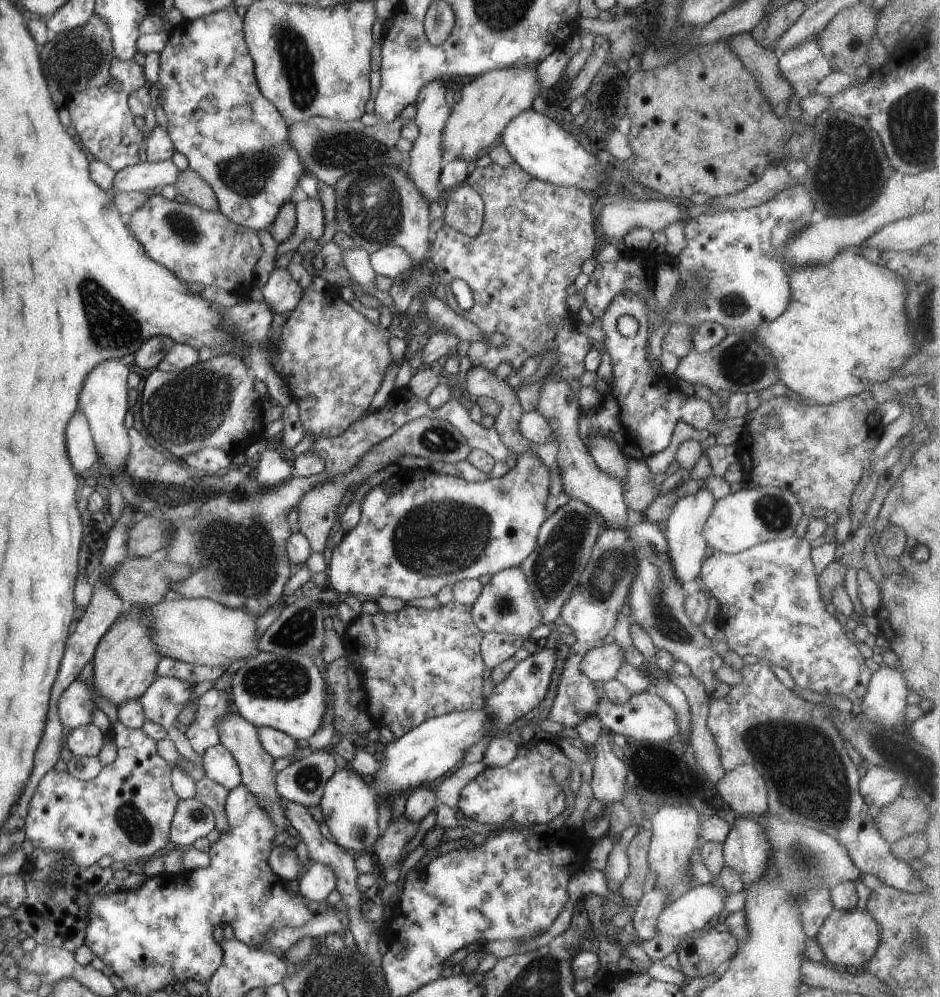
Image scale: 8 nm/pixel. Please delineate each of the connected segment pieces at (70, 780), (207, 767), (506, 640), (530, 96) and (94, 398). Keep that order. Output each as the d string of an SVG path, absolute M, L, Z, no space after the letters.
M117 719L112 725L113 729L113 742L116 746L116 758L110 764L101 767L101 770L97 773L97 776L90 778L89 780L82 781L71 776L66 770L55 771L53 769L48 770L38 782L38 785L33 791L31 800L27 807L27 814L24 818L24 837L31 841L33 847L40 847L44 851L55 851L57 855L67 855L72 864L78 867L86 867L87 865L96 863L102 856L111 856L112 860L119 860L119 862L137 862L139 858L152 858L157 854L160 854L170 848L169 842L169 829L172 822L172 816L176 809L178 796L173 792L171 788L170 772L172 769L171 763L165 761L162 757L159 757L157 750L155 749L155 741L149 736L143 733L141 727L136 729L127 728L122 722Z
M220 742L206 748L202 755L204 775L231 790L240 783L240 770L233 755Z
M484 633L480 642L484 668L491 670L500 662L513 656L523 644L523 640L523 637L516 637L507 633Z
M525 65L508 69L493 69L474 77L462 86L460 100L450 110L441 129L440 149L445 160L449 157L469 162L483 152L509 120L522 110L531 109L533 99L544 92L537 83L536 68Z
M119 359L101 362L101 366L97 366L87 374L83 382L83 390L79 394L79 411L87 417L100 464L109 474L123 469L128 457L130 440L127 434L128 429L123 427L123 418L130 408L127 405L126 380L132 369L121 363Z

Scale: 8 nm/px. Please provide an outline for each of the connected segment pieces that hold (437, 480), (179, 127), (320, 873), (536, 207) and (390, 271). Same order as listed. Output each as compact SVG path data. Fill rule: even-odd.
M525 451L516 458L516 463L505 474L492 479L485 479L482 482L468 482L461 477L452 477L434 472L432 469L403 469L395 472L380 482L379 485L370 488L360 502L359 522L343 534L339 544L336 544L329 558L329 565L326 568L326 578L329 584L342 596L363 594L369 598L391 597L402 600L404 603L413 598L433 596L442 586L452 585L461 579L477 579L483 574L495 574L507 567L519 566L526 556L529 556L536 545L536 534L545 516L545 499L548 497L550 487L549 469L544 466L542 460L531 451Z
M231 4L222 8L220 11L201 15L192 21L182 20L178 25L171 28L168 33L168 41L164 48L158 52L159 64L157 81L158 88L162 89L162 96L157 103L164 110L167 120L166 131L173 143L174 150L185 155L188 160L188 167L194 170L209 187L213 189L218 202L218 210L221 211L229 220L238 225L256 231L268 229L279 212L279 207L285 201L291 201L295 196L296 184L298 178L303 174L304 170L298 153L289 144L288 141L288 125L286 120L279 114L279 111L261 94L253 70L252 58L249 56L242 29L242 18L235 13L235 7Z
M313 863L298 881L298 894L304 899L321 902L333 890L336 880L333 871L323 863Z
M515 161L506 167L500 167L493 162L487 164L485 167L475 167L469 176L467 176L465 182L468 185L471 185L471 188L473 188L475 192L478 192L481 200L484 201L484 217L481 228L476 235L468 237L461 234L459 231L456 231L454 228L451 228L449 225L441 225L435 233L433 242L431 242L431 248L429 248L429 260L431 260L430 264L432 265L433 274L436 276L436 284L440 283L445 287L446 304L449 305L449 308L461 318L472 322L484 334L484 338L492 332L500 332L506 338L505 344L502 344L500 347L492 347L485 340L472 342L467 351L467 356L471 359L472 366L484 366L487 370L493 371L500 362L506 361L512 365L512 373L515 373L519 366L521 366L521 363L527 357L530 357L531 354L542 356L544 352L555 352L555 356L557 356L557 366L555 366L547 376L557 375L569 383L572 378L578 378L578 376L584 371L583 359L586 352L591 347L591 340L587 336L576 331L578 322L577 314L572 313L565 305L565 298L567 298L571 291L573 280L575 280L575 276L581 272L581 264L593 254L593 246L595 246L595 239L593 236L594 218L592 217L593 213L591 212L592 209L589 198L585 192L574 186L555 186L554 184L537 180L530 174L527 174L524 170L521 170L521 167ZM453 279L459 279L466 283L472 294L473 305L467 310L460 309L455 302L453 293L449 288L449 284Z
M393 244L383 245L380 249L368 254L369 264L376 275L390 279L407 273L412 266L411 257Z

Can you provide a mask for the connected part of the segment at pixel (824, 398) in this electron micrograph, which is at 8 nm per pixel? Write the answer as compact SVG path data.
M839 251L827 264L788 269L790 299L785 310L768 323L750 330L775 359L779 382L810 403L831 404L877 389L877 384L904 365L916 350L906 315L906 290L901 275L868 261L864 255Z

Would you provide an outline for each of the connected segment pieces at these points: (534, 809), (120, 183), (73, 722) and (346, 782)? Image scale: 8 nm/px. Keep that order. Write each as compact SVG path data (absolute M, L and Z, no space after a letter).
M529 739L517 746L515 756L505 766L485 767L469 780L459 791L455 809L459 808L469 819L498 828L505 822L521 826L545 824L565 808L565 794L551 776L554 764L569 768L569 788L575 794L581 783L575 762L566 757L555 742Z
M171 159L138 162L114 172L111 190L153 192L166 184L173 185L179 169Z
M77 678L63 690L57 701L57 712L62 726L76 729L91 723L91 712L97 709L93 704L95 692L92 684L89 686Z
M346 767L335 771L325 783L318 802L325 818L324 823L332 834L332 840L355 855L370 852L379 832L376 808L378 800L376 792L353 769Z

